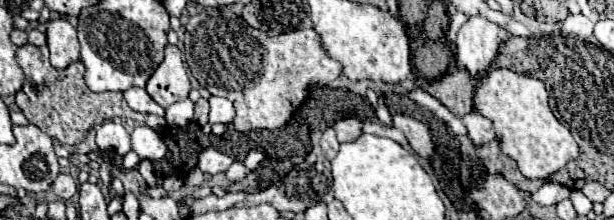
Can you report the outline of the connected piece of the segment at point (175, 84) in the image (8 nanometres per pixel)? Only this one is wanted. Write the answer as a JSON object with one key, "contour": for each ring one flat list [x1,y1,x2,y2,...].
{"contour":[[173,45,165,47,165,59,155,69,151,79,147,81,147,93,161,107,169,107,177,101,187,99,191,91,191,81,181,59,181,51]]}

